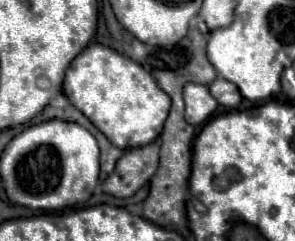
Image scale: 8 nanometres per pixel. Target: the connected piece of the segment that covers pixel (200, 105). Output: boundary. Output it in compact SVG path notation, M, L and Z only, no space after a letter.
M188 82L188 86L184 86L184 102L186 102L186 120L194 126L206 122L218 106L208 86L194 82Z

